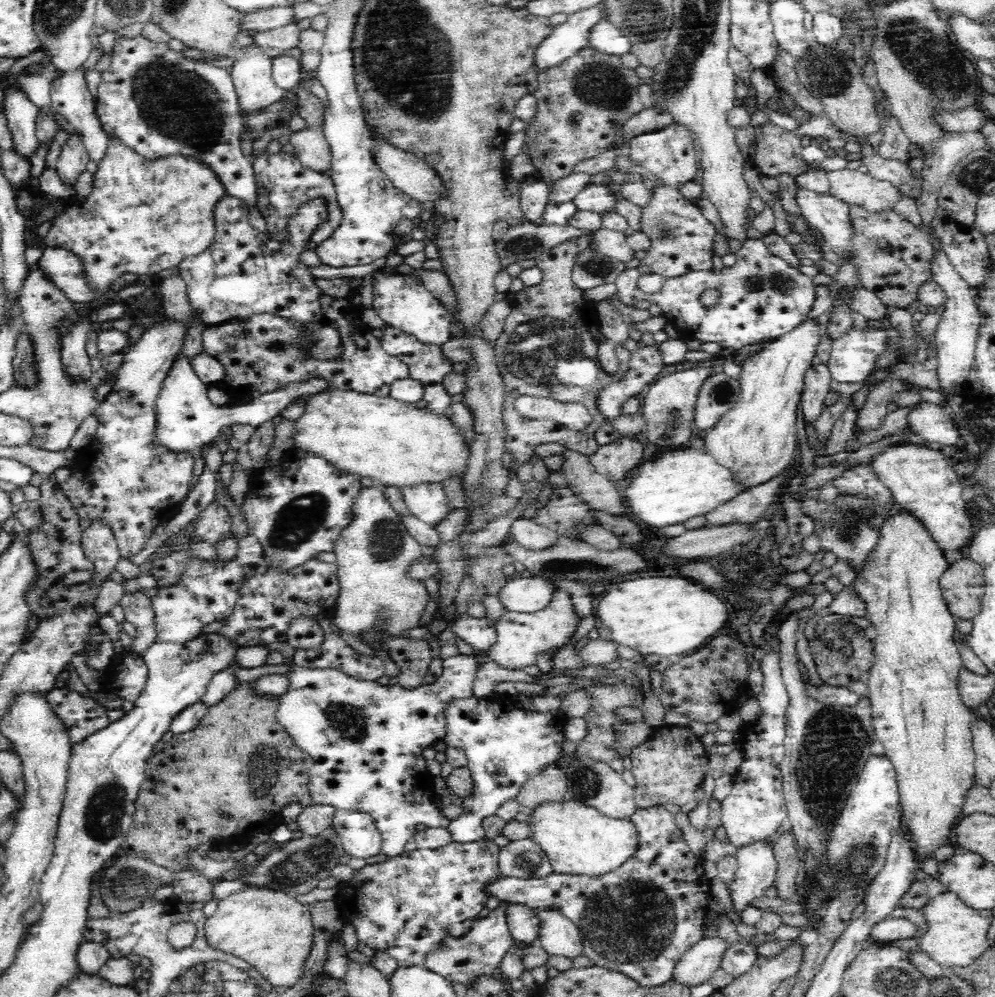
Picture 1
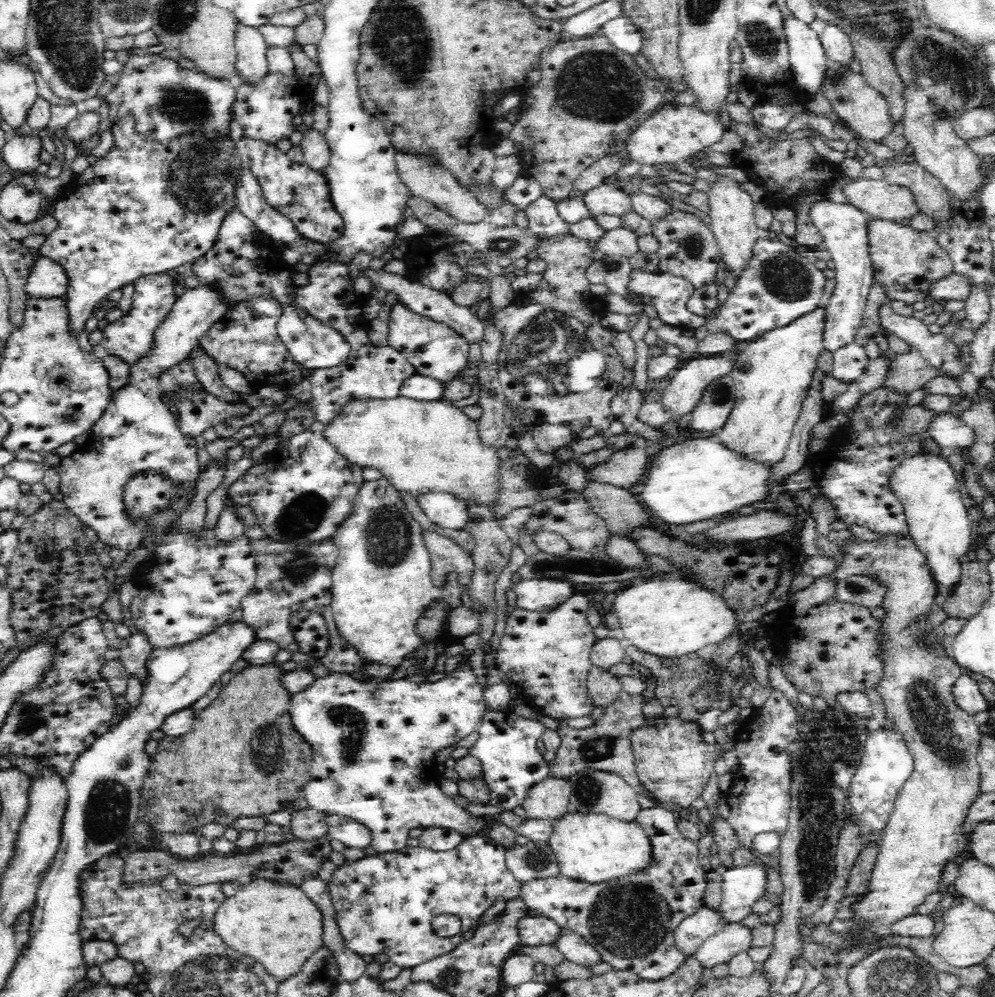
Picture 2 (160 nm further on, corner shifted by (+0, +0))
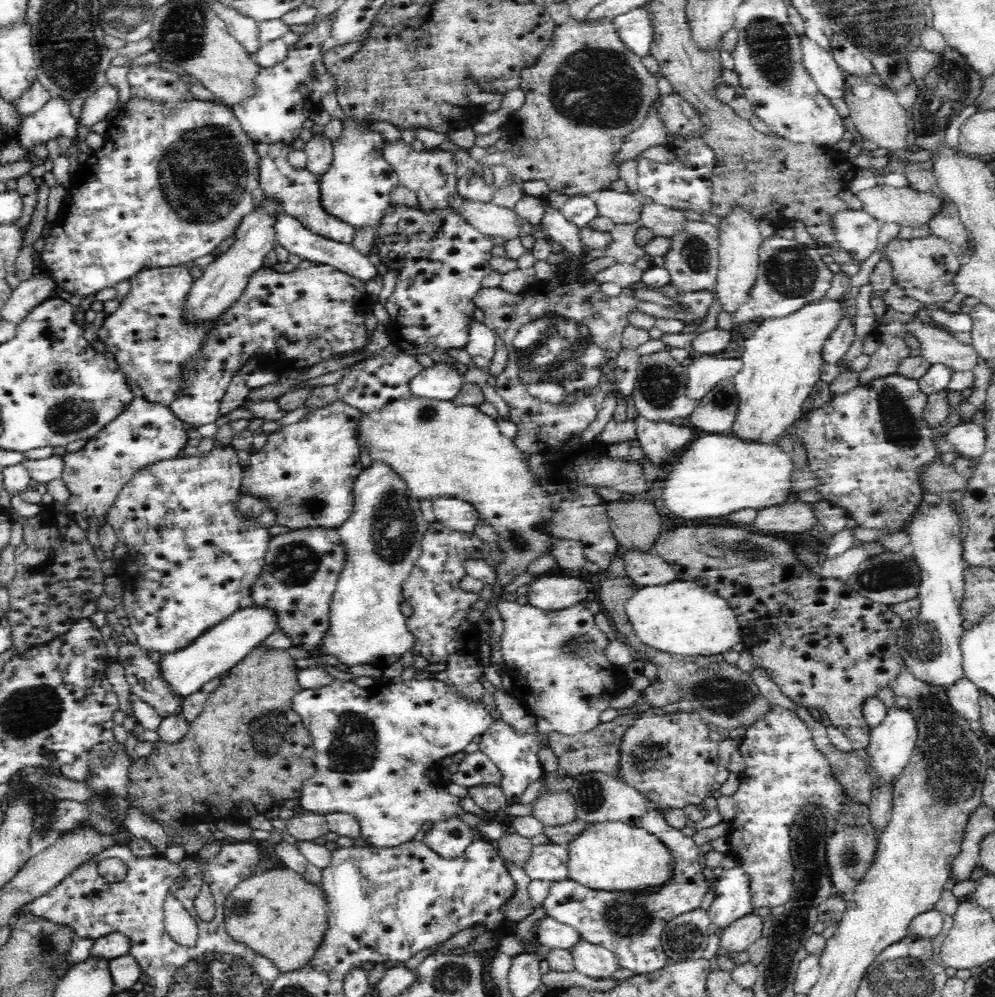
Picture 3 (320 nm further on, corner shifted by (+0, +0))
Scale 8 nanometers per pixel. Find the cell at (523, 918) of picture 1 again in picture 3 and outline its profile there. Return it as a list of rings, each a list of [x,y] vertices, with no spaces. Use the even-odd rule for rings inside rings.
[[[551,917],[535,922],[532,932],[537,942],[550,950],[571,950],[576,942],[583,940],[574,928]]]

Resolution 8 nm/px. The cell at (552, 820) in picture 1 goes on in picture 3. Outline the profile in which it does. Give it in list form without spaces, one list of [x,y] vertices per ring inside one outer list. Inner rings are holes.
[[[592,821],[566,844],[568,878],[594,890],[620,892],[657,889],[673,871],[670,850],[642,826],[618,821]]]

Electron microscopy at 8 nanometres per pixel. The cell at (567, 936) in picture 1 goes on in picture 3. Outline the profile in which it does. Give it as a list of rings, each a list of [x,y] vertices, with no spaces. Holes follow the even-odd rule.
[[[576,942],[571,948],[575,970],[588,977],[606,979],[612,977],[619,966],[610,950],[586,942]]]

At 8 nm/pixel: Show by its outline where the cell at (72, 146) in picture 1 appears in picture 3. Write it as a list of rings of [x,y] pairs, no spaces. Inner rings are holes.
[[[106,84],[104,88],[85,100],[80,120],[75,122],[76,126],[92,126],[100,120],[105,120],[108,113],[114,110],[118,99],[118,88]]]

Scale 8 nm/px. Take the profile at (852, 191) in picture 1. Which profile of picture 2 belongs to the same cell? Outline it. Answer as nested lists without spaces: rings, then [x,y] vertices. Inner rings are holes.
[[[854,179],[843,188],[847,202],[865,212],[867,216],[877,217],[880,220],[901,221],[920,213],[918,203],[912,191],[906,187],[888,184],[884,179]]]

